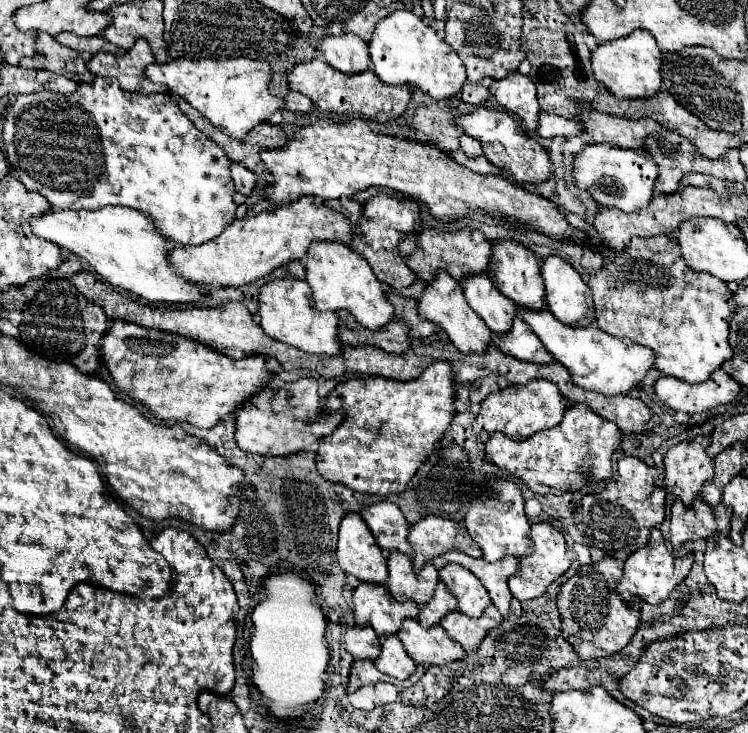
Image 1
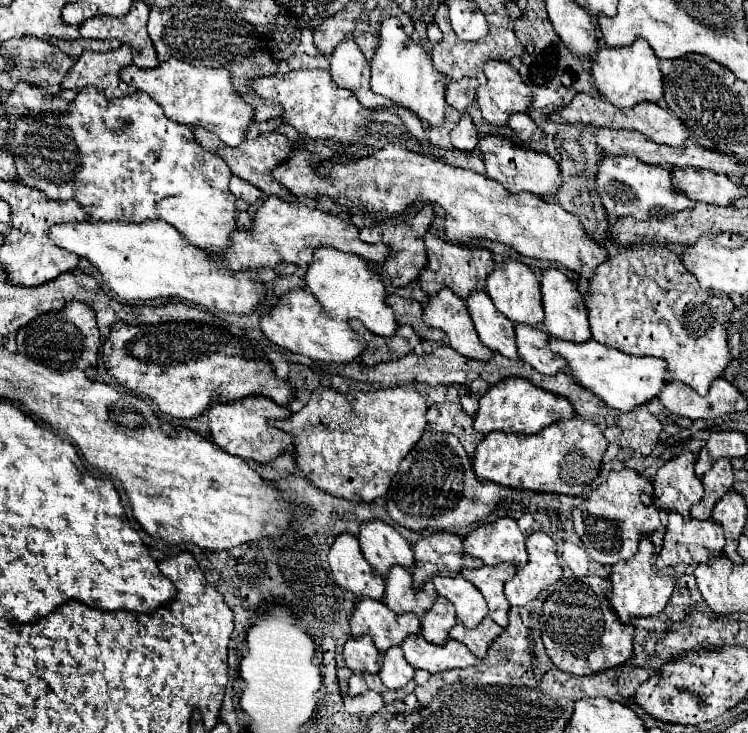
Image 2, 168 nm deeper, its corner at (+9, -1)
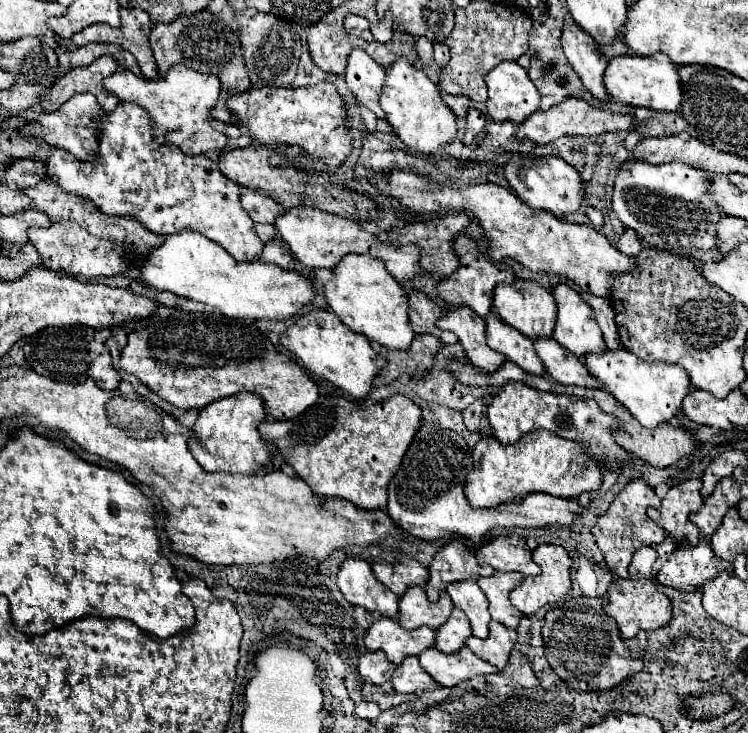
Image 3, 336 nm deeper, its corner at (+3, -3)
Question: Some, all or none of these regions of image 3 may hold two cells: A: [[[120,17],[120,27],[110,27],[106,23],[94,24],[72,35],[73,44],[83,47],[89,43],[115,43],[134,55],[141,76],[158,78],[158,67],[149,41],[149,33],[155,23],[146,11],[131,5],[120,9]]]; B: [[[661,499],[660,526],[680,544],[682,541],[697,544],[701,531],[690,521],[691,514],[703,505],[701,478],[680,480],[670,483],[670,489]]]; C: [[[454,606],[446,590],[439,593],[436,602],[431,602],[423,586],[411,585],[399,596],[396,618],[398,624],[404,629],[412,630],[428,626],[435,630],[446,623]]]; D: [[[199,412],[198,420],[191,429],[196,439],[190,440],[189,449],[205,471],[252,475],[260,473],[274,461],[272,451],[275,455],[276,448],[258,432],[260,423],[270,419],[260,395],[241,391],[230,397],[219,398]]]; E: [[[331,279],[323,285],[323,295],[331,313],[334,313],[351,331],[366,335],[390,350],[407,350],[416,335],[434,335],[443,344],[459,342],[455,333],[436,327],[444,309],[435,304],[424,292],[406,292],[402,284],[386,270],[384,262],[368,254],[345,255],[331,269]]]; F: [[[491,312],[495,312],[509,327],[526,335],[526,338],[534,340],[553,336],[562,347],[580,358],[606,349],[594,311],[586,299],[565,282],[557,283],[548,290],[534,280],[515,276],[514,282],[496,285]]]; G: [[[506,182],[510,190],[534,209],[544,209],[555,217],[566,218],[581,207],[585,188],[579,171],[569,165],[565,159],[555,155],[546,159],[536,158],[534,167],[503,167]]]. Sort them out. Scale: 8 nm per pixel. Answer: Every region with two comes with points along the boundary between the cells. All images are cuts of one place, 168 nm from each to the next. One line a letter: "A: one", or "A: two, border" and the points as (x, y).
A: one
B: one
C: one
D: one
E: two, border (407, 292), (408, 323), (416, 334)
F: two, border (551, 290), (550, 292), (556, 307), (556, 317), (552, 330), (553, 335)
G: one

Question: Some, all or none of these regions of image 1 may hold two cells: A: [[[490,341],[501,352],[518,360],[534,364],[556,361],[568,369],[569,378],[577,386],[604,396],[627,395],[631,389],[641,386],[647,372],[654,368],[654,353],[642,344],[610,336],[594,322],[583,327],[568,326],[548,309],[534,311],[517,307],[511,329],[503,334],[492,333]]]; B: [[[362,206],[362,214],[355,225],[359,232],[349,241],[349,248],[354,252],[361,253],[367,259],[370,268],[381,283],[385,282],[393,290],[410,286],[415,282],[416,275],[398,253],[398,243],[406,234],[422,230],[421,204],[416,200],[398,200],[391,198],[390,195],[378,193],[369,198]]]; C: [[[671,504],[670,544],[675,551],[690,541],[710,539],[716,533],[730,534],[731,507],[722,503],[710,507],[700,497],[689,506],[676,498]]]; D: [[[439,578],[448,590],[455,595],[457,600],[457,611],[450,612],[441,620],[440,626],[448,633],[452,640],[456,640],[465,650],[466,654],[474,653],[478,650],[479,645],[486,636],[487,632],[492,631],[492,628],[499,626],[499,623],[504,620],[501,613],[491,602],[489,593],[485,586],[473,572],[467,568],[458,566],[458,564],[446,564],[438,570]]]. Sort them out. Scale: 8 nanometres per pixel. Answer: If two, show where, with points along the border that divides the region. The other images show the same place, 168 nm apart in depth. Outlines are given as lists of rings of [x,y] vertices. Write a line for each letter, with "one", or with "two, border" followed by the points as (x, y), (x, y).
A: two, border (516, 317), (520, 317), (526, 323), (554, 360)
B: one
C: one
D: two, border (491, 604), (475, 618), (457, 609)

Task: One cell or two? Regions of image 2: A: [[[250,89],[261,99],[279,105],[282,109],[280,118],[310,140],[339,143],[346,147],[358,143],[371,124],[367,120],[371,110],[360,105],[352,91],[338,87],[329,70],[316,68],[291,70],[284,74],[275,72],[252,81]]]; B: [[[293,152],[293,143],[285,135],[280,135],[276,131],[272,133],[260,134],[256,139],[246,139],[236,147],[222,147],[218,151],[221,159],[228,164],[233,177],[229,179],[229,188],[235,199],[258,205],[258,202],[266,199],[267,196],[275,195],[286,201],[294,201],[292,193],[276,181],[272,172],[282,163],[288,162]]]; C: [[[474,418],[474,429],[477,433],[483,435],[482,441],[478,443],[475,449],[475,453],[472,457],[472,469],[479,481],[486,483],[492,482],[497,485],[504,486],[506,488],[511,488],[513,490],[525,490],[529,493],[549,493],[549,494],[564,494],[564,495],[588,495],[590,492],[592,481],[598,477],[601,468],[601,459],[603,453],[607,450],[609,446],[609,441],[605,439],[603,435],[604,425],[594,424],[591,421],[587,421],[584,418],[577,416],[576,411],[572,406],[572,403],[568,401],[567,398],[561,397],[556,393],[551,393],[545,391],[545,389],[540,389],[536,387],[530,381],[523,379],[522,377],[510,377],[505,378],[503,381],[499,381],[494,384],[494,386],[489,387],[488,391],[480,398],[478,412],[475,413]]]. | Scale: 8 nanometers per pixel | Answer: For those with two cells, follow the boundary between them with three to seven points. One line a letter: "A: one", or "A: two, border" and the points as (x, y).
A: one
B: two, border (233, 176), (239, 176), (247, 180), (259, 188), (266, 196)
C: two, border (577, 416), (554, 422), (533, 433), (492, 430), (483, 436)

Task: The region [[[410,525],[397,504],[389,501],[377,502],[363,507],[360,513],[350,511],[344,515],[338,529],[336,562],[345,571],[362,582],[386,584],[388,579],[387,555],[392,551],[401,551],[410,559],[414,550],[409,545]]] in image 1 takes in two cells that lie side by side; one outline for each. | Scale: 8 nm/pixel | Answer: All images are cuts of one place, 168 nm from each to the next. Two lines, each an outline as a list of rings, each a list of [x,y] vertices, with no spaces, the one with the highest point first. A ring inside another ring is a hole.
[[[389,501],[370,504],[363,507],[360,516],[369,526],[384,555],[401,551],[410,559],[414,557],[414,550],[408,541],[410,525],[397,504]]]
[[[350,511],[344,515],[338,529],[336,562],[345,571],[345,575],[352,574],[366,583],[386,584],[386,557],[360,513]]]

